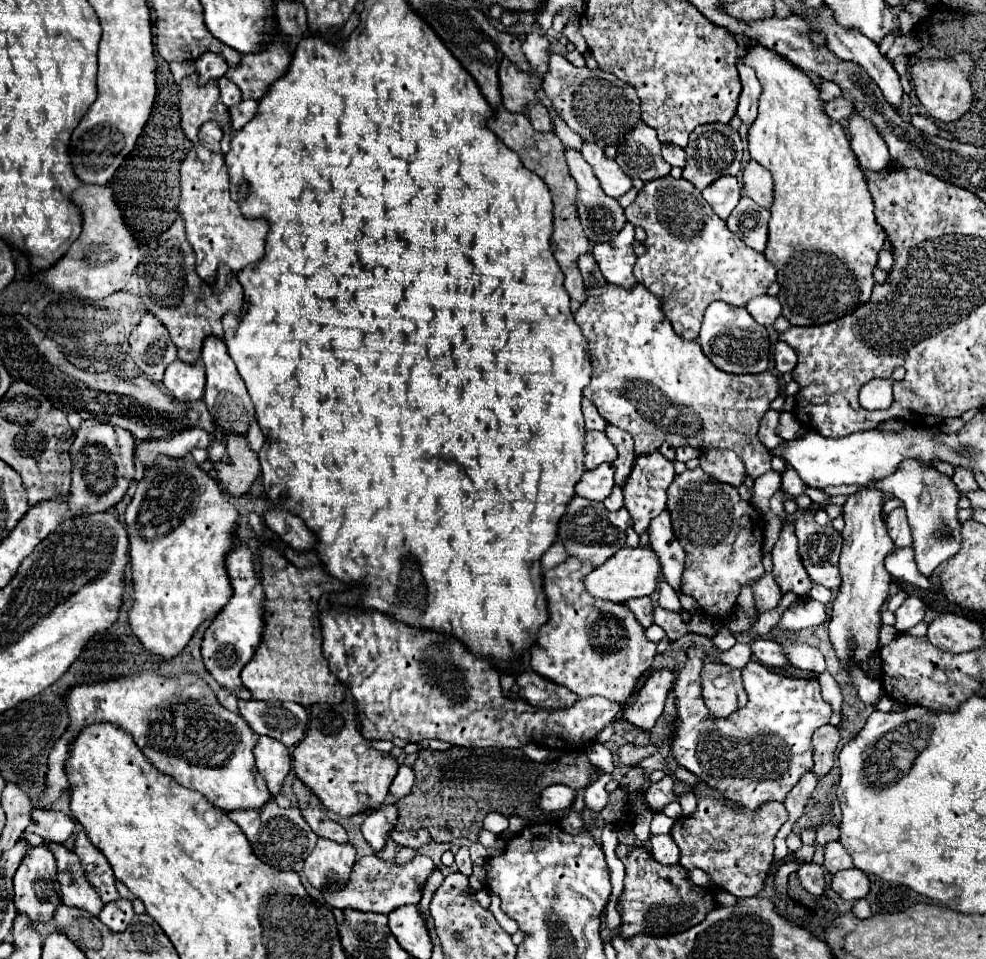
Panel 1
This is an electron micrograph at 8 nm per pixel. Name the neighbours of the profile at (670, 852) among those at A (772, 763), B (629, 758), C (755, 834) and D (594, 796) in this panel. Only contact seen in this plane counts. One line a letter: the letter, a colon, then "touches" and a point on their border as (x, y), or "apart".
A: apart
B: apart
C: touches (677, 846)
D: apart

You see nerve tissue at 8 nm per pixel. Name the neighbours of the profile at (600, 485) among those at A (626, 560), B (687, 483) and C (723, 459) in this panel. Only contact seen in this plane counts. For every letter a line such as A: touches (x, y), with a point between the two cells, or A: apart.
A: apart
B: apart
C: apart

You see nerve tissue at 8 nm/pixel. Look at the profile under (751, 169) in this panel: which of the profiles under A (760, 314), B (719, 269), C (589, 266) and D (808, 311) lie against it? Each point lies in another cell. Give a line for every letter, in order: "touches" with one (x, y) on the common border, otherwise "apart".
A: apart
B: apart
C: apart
D: touches (771, 176)

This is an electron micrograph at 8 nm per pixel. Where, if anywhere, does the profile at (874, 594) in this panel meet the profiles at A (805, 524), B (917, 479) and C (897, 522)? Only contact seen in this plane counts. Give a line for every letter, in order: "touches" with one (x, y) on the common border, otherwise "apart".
A: touches (838, 569)
B: touches (881, 488)
C: touches (888, 532)

